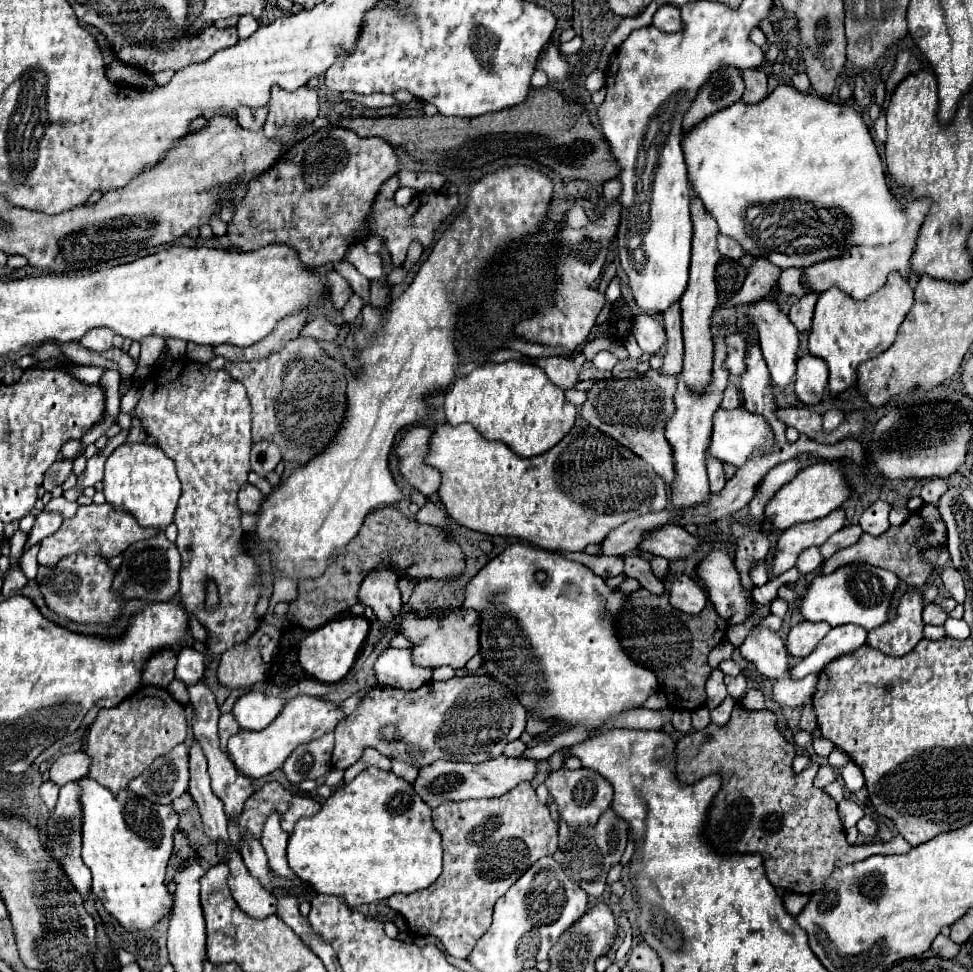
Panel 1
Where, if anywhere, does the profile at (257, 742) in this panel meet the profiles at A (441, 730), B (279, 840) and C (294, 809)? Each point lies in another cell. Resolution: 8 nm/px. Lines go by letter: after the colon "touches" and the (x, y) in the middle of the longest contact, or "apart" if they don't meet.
A: touches (338, 723)
B: apart
C: apart

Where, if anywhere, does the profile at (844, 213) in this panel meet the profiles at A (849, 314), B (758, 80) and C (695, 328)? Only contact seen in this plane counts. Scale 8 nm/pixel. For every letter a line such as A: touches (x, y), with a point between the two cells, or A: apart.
A: apart
B: touches (756, 102)
C: touches (707, 211)

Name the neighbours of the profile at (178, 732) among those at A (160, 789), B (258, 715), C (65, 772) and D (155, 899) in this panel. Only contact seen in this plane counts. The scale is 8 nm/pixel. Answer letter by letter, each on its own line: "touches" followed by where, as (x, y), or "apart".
A: touches (152, 760)
B: apart
C: touches (90, 759)
D: touches (105, 784)

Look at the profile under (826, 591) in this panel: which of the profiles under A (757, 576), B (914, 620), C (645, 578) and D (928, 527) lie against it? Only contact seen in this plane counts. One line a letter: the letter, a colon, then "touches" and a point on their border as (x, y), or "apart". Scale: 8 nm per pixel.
A: apart
B: touches (879, 625)
C: apart
D: touches (866, 563)

